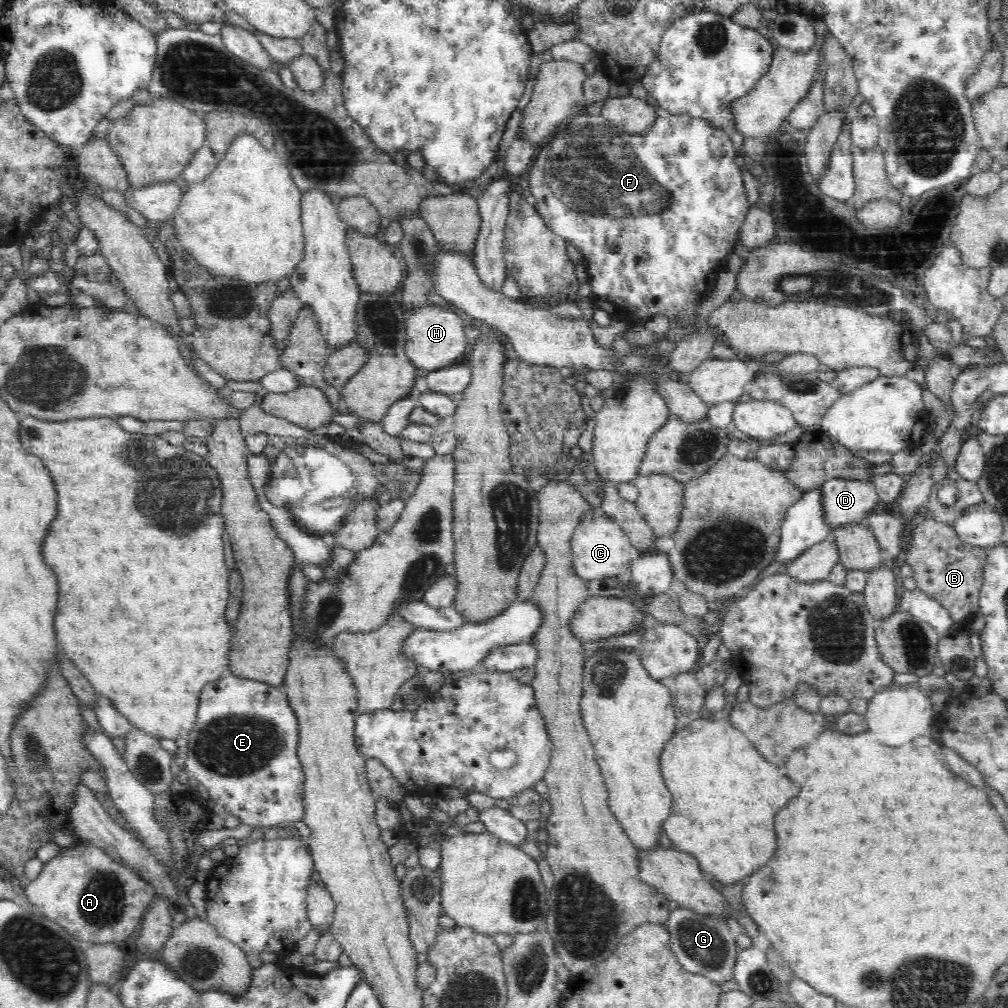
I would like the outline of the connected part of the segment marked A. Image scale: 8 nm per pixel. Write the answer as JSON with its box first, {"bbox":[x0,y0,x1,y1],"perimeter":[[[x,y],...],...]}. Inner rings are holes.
{"bbox":[24,840,157,945],"perimeter":[[[80,840],[64,847],[60,855],[45,862],[36,879],[26,886],[24,894],[33,909],[58,923],[78,940],[92,945],[124,943],[138,928],[144,912],[157,898],[154,887],[144,881],[132,867],[112,859],[104,848]]]}

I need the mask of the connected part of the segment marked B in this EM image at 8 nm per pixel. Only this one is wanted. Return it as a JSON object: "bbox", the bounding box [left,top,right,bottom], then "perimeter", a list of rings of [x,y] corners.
{"bbox":[904,519,987,628],"perimeter":[[[924,519],[914,527],[912,538],[904,549],[905,563],[913,569],[916,586],[927,596],[940,602],[950,613],[954,628],[959,623],[971,623],[979,612],[979,597],[985,571],[987,549],[961,540],[953,525]]]}

